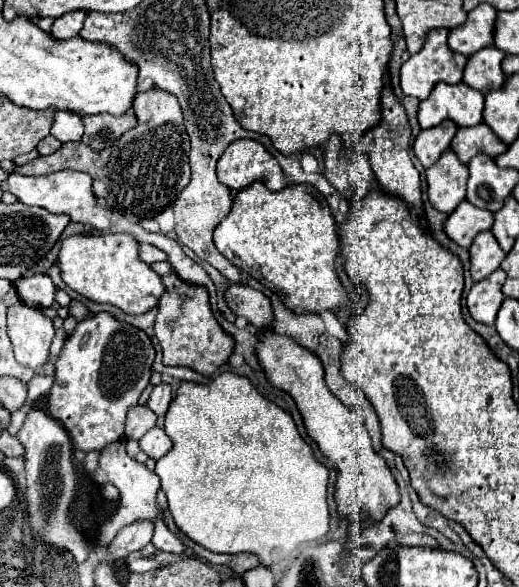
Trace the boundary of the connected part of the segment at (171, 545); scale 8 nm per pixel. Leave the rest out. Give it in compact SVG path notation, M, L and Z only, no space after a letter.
M159 517L155 521L155 533L151 543L157 543L157 547L161 551L169 551L169 553L181 554L187 551L187 547L175 537L175 533L167 527L167 523L163 521L163 517Z

